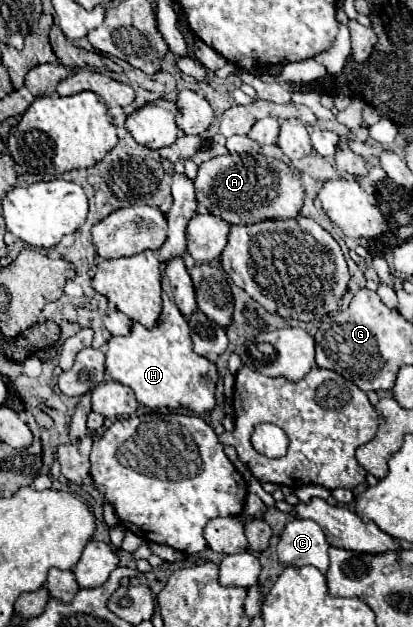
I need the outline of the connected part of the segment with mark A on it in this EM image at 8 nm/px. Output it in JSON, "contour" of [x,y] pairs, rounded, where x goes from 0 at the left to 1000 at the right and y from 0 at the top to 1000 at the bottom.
{"contour":[[[639,247],[518,250],[484,263],[470,298],[479,324],[557,359],[615,359],[639,349],[712,349],[726,343],[736,317],[736,298],[717,273],[692,260]]]}

